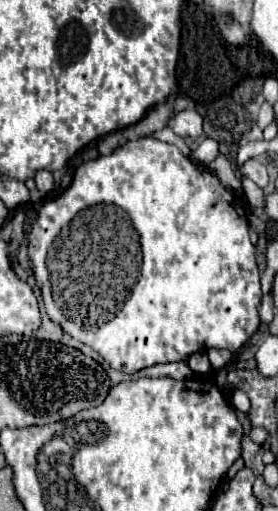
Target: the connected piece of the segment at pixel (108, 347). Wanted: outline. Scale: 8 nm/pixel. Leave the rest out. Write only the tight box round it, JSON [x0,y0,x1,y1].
[28,138,262,374]

